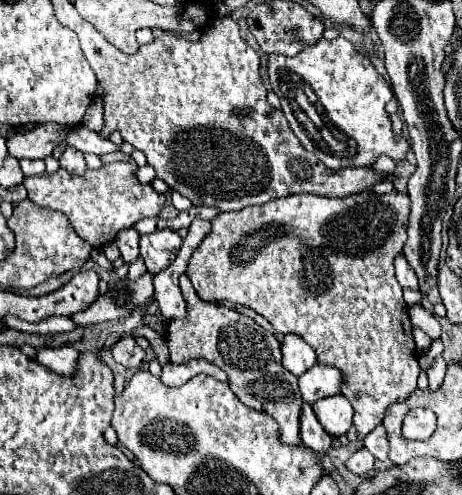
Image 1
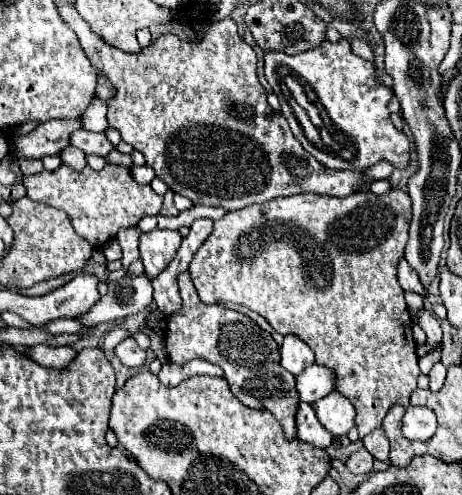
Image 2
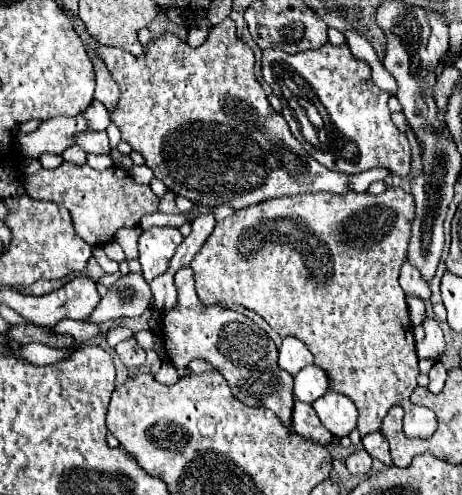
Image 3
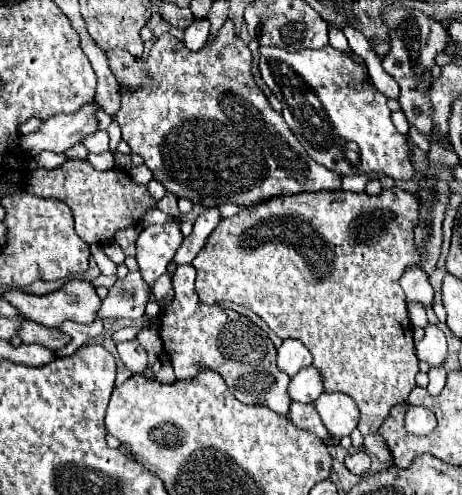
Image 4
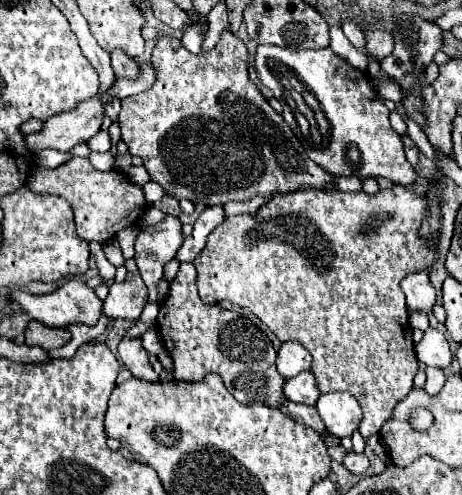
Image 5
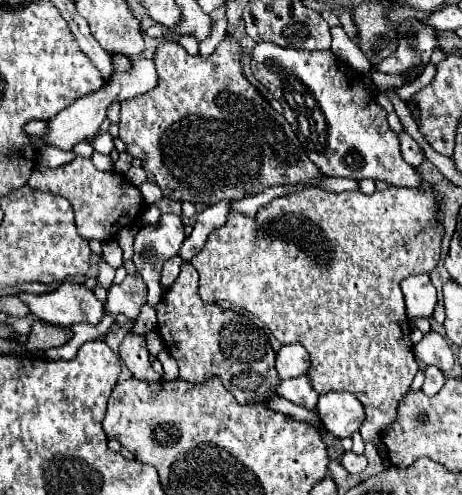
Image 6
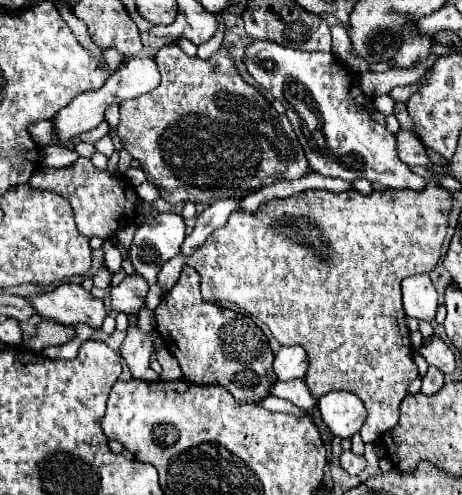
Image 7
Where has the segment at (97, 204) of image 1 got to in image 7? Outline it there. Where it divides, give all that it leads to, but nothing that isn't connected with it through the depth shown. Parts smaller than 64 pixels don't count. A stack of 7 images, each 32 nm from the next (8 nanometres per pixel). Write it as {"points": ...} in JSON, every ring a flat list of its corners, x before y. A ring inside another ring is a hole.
{"points":[[78,158,68,168,38,168,30,178,32,188,50,190,60,194,64,200,70,202,76,218,78,232,92,238,106,238,108,232,118,232,136,216,136,192,118,176,112,176,108,170,98,170,88,158]]}

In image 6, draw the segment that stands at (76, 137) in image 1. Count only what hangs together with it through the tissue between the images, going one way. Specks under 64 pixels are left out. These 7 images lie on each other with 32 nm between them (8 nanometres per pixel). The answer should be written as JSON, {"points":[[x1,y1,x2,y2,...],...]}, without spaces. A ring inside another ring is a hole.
{"points":[[106,132,106,134,100,134,98,138,92,140,92,146,94,150,102,152,102,154,110,154,114,150,114,142,112,142,112,136]]}

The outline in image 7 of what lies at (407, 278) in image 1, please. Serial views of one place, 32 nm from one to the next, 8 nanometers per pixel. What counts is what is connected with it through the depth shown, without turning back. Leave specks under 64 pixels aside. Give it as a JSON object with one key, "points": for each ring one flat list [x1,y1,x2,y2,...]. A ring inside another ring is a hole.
{"points":[[414,274,402,282,402,302,406,318,432,322,436,318,438,298,428,274]]}

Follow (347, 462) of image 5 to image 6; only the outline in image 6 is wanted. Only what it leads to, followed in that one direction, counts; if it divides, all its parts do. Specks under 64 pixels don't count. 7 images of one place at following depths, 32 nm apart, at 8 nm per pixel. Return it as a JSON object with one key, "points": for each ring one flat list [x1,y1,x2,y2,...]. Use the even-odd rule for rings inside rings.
{"points":[[344,452,340,464,342,464,350,474,360,474,360,472,368,466,368,460,366,460,364,454,358,456,358,454,354,454,354,452]]}

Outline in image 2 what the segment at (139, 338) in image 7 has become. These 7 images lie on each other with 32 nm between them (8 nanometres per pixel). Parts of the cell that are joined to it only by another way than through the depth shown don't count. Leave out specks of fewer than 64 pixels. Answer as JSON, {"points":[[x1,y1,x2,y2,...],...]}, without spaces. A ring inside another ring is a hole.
{"points":[[126,338,124,342,120,342,114,352,120,358,120,362,128,368,140,368,146,362,146,352,136,344,134,338]]}

